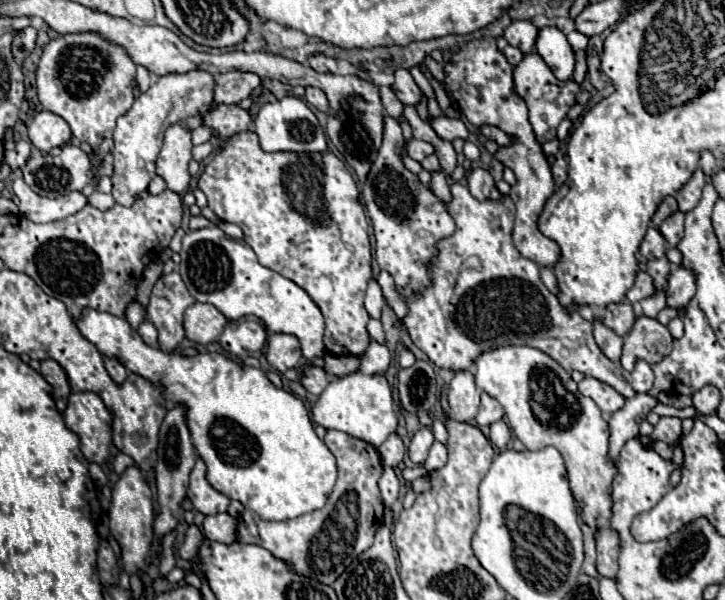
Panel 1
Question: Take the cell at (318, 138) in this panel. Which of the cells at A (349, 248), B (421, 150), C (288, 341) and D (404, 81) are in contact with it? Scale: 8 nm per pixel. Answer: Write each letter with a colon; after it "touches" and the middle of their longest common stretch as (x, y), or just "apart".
A: touches (282, 151)
B: apart
C: apart
D: apart

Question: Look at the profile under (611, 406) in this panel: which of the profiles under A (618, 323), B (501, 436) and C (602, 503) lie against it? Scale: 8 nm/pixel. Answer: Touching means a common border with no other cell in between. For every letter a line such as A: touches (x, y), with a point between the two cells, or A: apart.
A: apart
B: apart
C: touches (592, 400)

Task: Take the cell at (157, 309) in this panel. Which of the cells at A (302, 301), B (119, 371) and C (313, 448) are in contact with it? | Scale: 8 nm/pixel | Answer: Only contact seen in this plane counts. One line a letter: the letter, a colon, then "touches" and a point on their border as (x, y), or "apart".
A: touches (185, 286)
B: apart
C: touches (166, 351)

